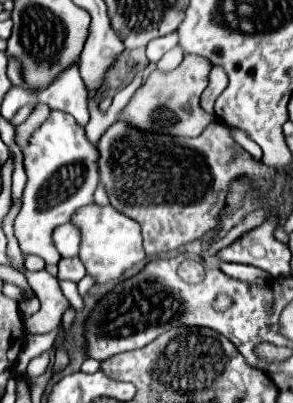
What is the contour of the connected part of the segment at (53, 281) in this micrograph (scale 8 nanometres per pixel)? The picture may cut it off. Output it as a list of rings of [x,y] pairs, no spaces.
[[[25,266],[18,270],[27,277],[27,283],[31,285],[37,299],[41,301],[41,311],[37,311],[33,317],[29,317],[23,323],[27,335],[51,333],[53,329],[57,329],[61,325],[63,313],[69,307],[69,301],[63,295],[57,277],[49,275],[47,271],[33,273]]]

